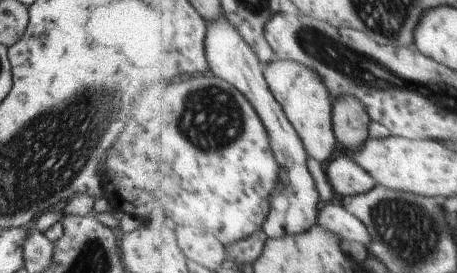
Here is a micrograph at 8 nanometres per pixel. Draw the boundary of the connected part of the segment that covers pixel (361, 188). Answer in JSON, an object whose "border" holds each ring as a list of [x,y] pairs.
{"border":[[[343,153],[336,154],[324,169],[329,183],[341,197],[355,197],[369,193],[377,184],[365,169],[357,167]]]}

